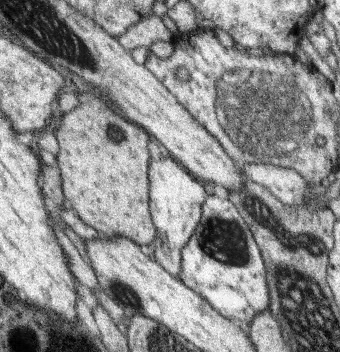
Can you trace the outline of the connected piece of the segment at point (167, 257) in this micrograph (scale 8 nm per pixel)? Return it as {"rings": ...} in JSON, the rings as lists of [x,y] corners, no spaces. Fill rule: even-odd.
{"rings":[[[163,157],[150,162],[149,204],[156,227],[152,246],[154,260],[171,275],[178,276],[182,270],[181,252],[190,240],[201,219],[201,207],[208,194],[203,182],[196,179],[174,157]]]}

